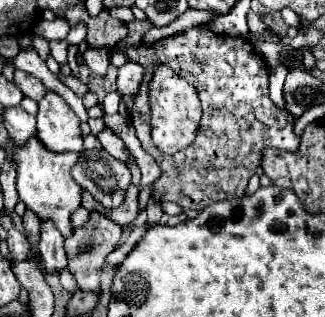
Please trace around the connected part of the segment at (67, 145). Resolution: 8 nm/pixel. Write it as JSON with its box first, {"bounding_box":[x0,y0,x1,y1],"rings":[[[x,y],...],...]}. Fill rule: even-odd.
{"bounding_box":[37,90,83,152],"rings":[[[53,90],[39,102],[37,138],[49,152],[81,152],[83,138],[79,118],[71,106]]]}

